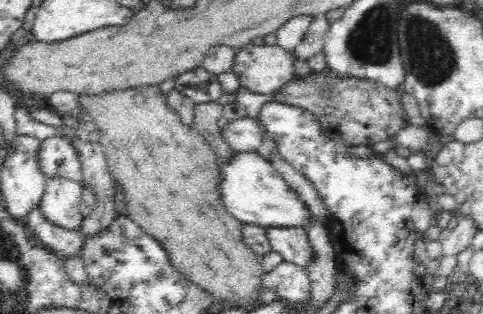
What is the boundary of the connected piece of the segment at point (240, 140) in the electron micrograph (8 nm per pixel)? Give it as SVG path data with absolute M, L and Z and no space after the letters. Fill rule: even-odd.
M246 116L229 122L219 135L232 151L243 152L256 150L262 142L263 134L259 119Z

